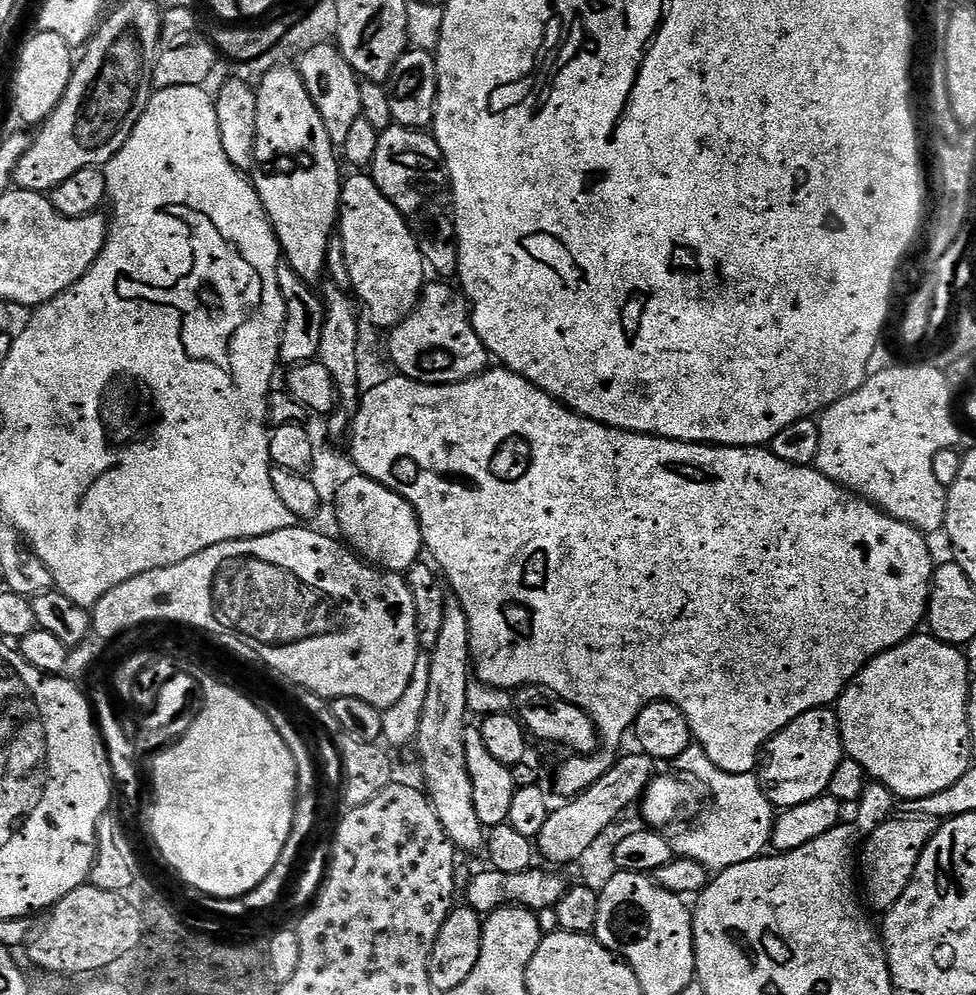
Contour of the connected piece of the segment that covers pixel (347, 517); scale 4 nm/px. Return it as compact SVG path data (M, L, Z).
M358 475L335 489L336 520L353 552L367 563L385 571L407 573L421 559L424 539L416 511L394 490L368 476Z

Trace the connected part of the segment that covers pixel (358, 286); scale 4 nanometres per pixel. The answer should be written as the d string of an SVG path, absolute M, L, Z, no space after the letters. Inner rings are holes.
M352 175L356 176L349 180L347 177L340 189L338 217L338 232L345 242L351 291L362 305L369 321L381 330L391 330L401 324L420 301L420 294L426 283L424 253L420 251L417 233L408 229L409 221L404 213L399 212L387 200L382 190L378 190L371 175Z

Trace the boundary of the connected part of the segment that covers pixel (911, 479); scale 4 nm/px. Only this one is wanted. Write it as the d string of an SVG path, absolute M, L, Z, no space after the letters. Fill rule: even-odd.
M928 362L913 368L891 366L869 376L862 387L825 408L819 417L818 458L814 466L826 474L826 478L869 500L887 516L898 518L925 534L941 531L946 518L948 489L934 478L934 454L959 445L960 432L948 405L952 395L954 389L947 384L943 371Z

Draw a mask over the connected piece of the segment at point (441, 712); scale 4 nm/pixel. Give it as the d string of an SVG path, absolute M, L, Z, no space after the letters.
M445 599L442 627L438 630L438 643L427 655L430 658L430 686L426 686L426 702L422 702L422 718L418 722L418 730L414 733L414 745L416 744L417 750L420 751L420 768L424 771L423 787L438 814L438 822L442 822L446 834L457 849L461 853L476 852L479 848L481 851L486 844L486 829L482 822L478 822L478 813L474 811L474 786L470 786L470 774L466 770L466 742L464 741L464 730L469 723L468 676L470 680L474 672L470 650L470 622L459 600Z

